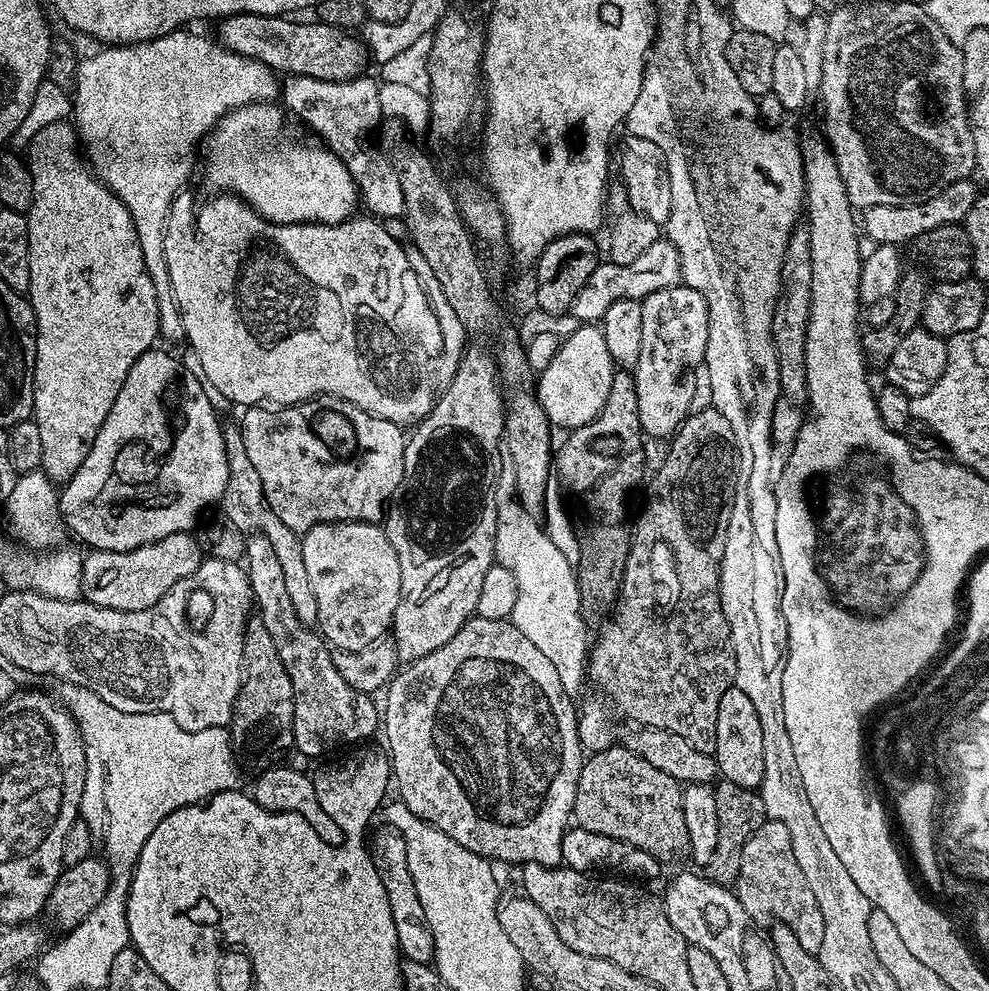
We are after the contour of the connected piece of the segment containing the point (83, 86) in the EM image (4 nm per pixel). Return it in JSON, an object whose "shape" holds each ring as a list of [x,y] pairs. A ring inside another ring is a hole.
{"shape":[[[177,30],[137,44],[101,47],[101,52],[96,52],[85,60],[83,57],[77,63],[74,81],[74,127],[86,153],[87,163],[101,182],[107,184],[108,189],[123,202],[126,210],[130,210],[138,242],[142,246],[142,258],[154,282],[158,298],[160,336],[163,339],[180,341],[185,339],[184,326],[178,302],[170,286],[170,274],[166,270],[164,245],[172,204],[185,191],[187,184],[184,183],[192,176],[192,163],[195,160],[197,163],[198,149],[213,126],[227,112],[251,104],[273,101],[278,94],[272,76],[265,71],[262,62],[234,53],[215,39],[207,40],[196,32],[188,31]]]}

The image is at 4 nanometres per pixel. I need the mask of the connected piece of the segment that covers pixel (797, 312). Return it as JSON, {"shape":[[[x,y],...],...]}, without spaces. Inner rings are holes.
{"shape":[[[798,226],[787,242],[780,271],[780,294],[771,319],[771,340],[774,342],[775,356],[778,358],[781,395],[798,406],[803,405],[808,398],[805,350],[812,290],[813,262],[810,257],[810,234],[806,226]]]}

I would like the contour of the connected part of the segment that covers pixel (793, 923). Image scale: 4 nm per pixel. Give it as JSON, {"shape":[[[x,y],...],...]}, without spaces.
{"shape":[[[764,823],[754,831],[742,853],[742,868],[734,891],[753,921],[785,924],[794,930],[798,942],[802,942],[806,950],[819,953],[824,937],[822,910],[818,910],[818,902],[814,902],[810,885],[794,859],[794,846],[790,846],[790,830],[786,830],[786,826]]]}

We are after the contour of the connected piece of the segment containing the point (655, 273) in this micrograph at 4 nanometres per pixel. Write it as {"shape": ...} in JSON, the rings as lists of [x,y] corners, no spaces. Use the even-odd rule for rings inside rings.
{"shape":[[[667,238],[654,242],[642,253],[642,258],[634,258],[629,264],[618,264],[609,260],[601,261],[585,286],[578,292],[577,298],[572,303],[571,315],[577,317],[581,323],[594,324],[600,322],[608,308],[619,300],[639,300],[654,294],[654,290],[666,290],[683,281],[682,262],[678,250]]]}

